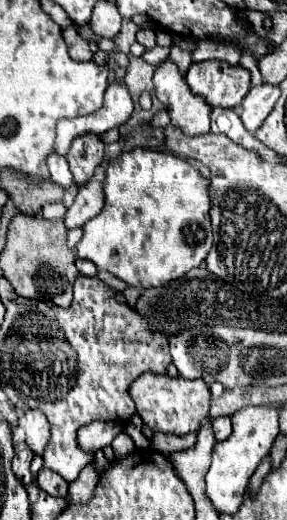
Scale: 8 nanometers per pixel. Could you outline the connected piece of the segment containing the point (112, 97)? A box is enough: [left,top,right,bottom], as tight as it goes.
[54,84,132,154]

